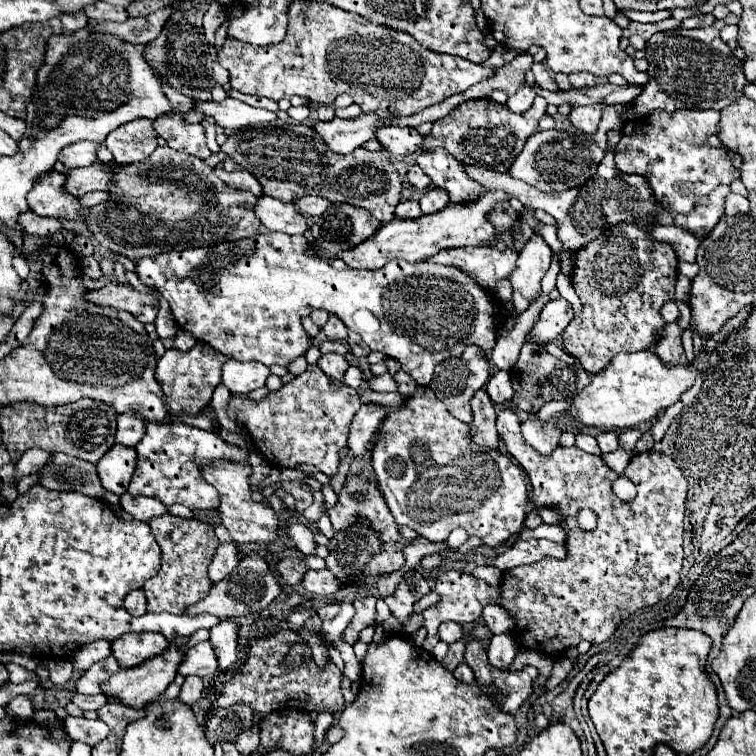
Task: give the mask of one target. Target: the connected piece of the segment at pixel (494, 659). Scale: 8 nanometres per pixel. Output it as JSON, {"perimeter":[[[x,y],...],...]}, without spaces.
{"perimeter":[[[506,634],[492,636],[492,642],[488,646],[488,660],[492,666],[506,670],[512,664],[516,652],[518,652],[518,646],[514,646],[512,636],[506,636]]]}

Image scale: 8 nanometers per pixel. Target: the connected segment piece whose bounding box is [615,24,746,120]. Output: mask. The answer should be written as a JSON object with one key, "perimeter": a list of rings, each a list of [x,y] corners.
{"perimeter":[[[706,26],[700,30],[668,30],[654,34],[646,44],[648,56],[648,74],[650,82],[644,86],[642,96],[634,105],[615,105],[616,111],[625,120],[644,117],[660,108],[666,112],[682,110],[682,108],[716,108],[722,110],[734,98],[742,96],[742,88],[746,84],[742,74],[742,62],[732,58],[730,48],[720,40],[720,28]]]}

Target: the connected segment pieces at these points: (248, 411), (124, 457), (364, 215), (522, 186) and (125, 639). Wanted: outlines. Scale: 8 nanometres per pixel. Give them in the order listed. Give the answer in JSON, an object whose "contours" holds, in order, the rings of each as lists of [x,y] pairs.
{"contours":[[[[314,364],[296,376],[296,386],[286,384],[260,402],[232,398],[228,416],[246,428],[254,446],[270,464],[284,468],[312,464],[326,476],[334,476],[338,472],[340,450],[348,444],[350,424],[360,406],[362,402],[354,388],[346,384],[332,386]]],[[[114,444],[96,464],[98,466],[98,476],[102,480],[102,486],[108,492],[114,494],[124,494],[126,486],[130,482],[130,474],[134,472],[136,466],[136,450],[130,446]]],[[[330,204],[320,220],[310,228],[310,234],[322,250],[334,254],[364,242],[376,234],[380,226],[382,222],[378,222],[368,210],[352,204]]],[[[608,131],[608,152],[606,152],[604,160],[600,162],[594,178],[590,178],[590,182],[586,182],[578,188],[570,188],[570,190],[562,190],[562,192],[542,192],[518,178],[512,178],[510,174],[482,170],[478,166],[466,166],[466,174],[470,174],[470,178],[480,182],[488,190],[504,190],[510,196],[518,198],[524,206],[530,206],[532,210],[540,208],[540,210],[552,214],[558,222],[556,230],[558,230],[558,240],[562,242],[562,246],[566,250],[578,250],[592,238],[598,238],[598,234],[612,224],[640,222],[640,220],[652,222],[652,218],[648,218],[648,216],[656,210],[656,204],[654,204],[654,196],[652,196],[652,190],[650,190],[646,178],[636,176],[636,174],[622,174],[614,166],[614,150],[621,137],[621,131]]],[[[130,632],[122,634],[122,638],[112,640],[112,656],[118,660],[120,668],[134,668],[142,662],[166,652],[168,640],[162,634],[154,632]]]]}

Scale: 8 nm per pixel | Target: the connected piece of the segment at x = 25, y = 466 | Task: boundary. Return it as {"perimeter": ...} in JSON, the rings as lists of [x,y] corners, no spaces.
{"perimeter":[[[30,448],[26,454],[22,454],[22,458],[16,462],[16,472],[14,472],[14,484],[22,478],[22,476],[28,476],[28,474],[34,474],[38,468],[42,468],[48,458],[52,454],[48,450],[34,450]]]}

